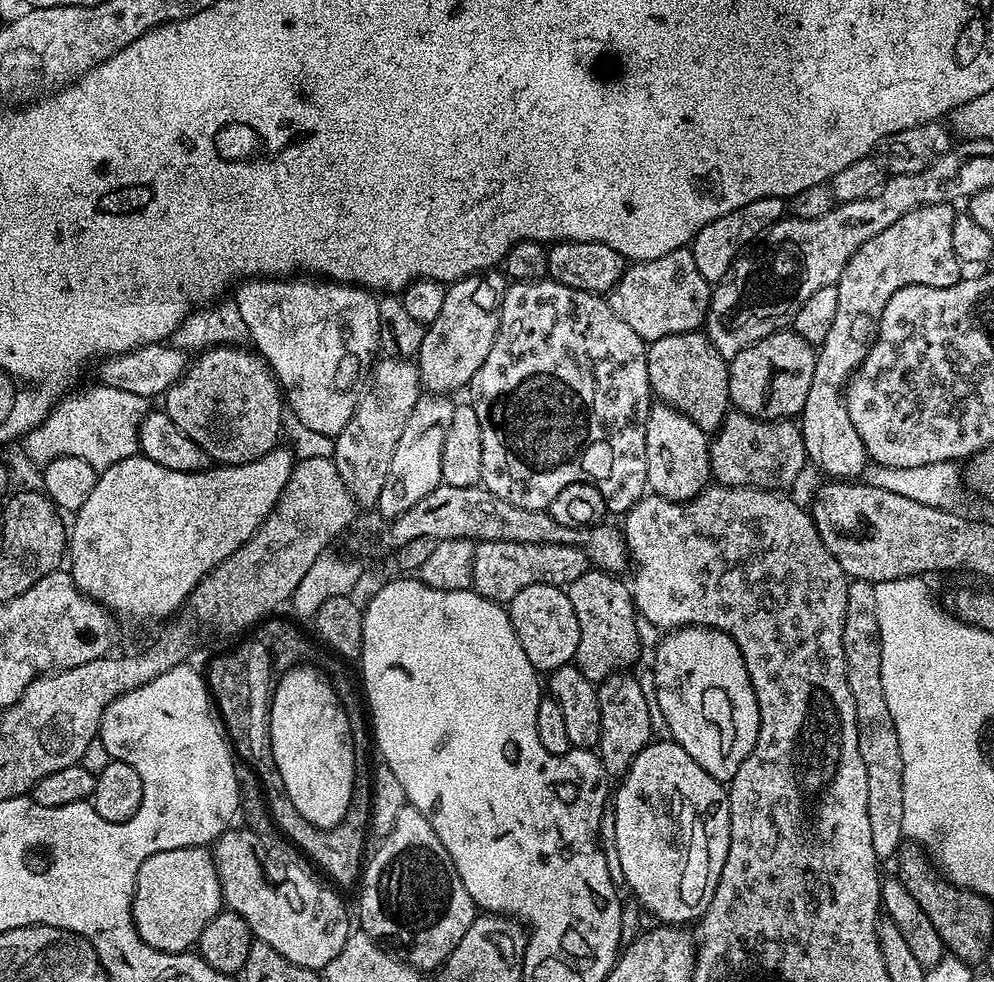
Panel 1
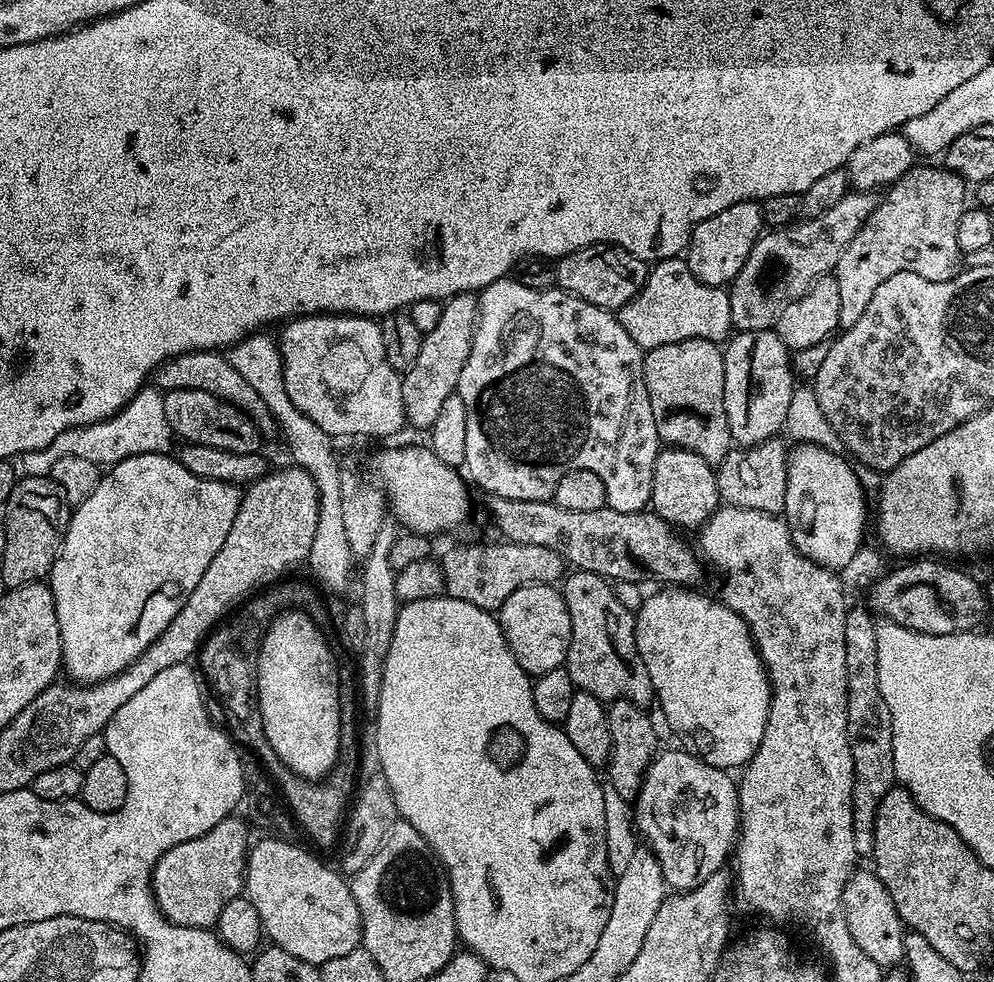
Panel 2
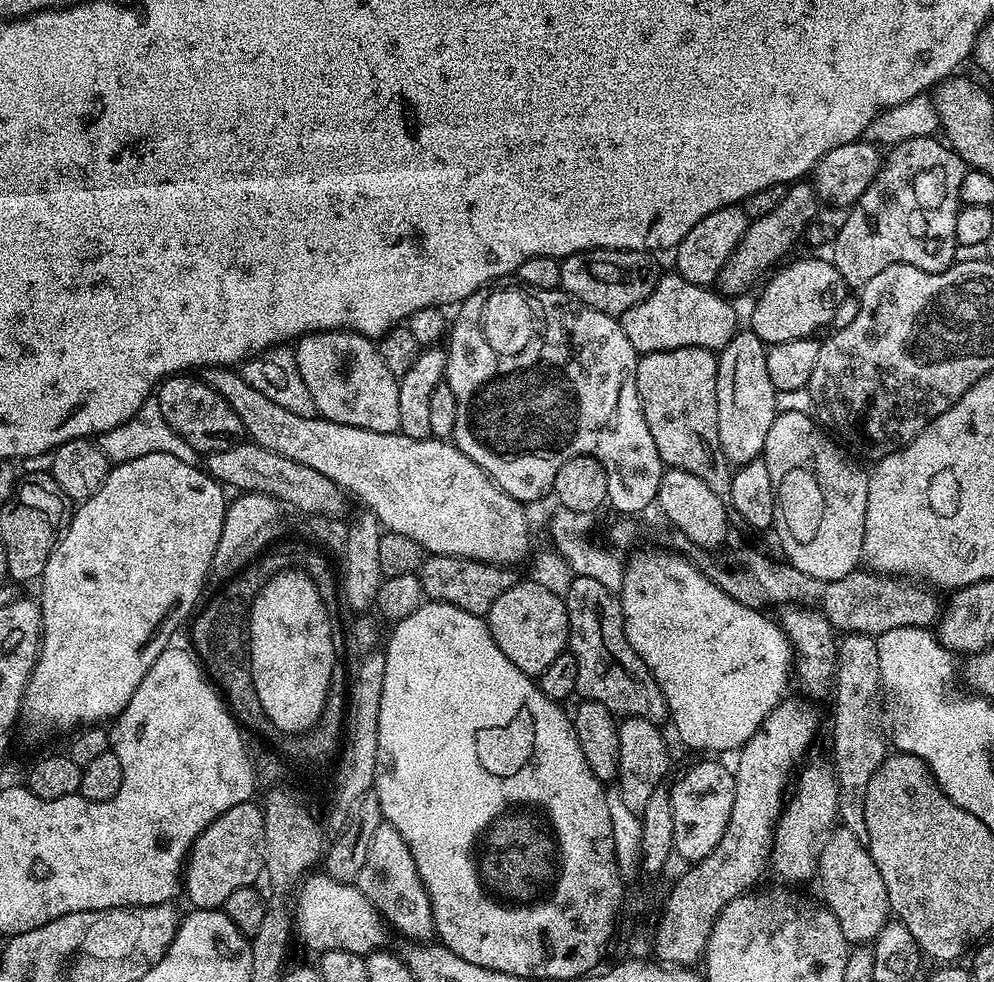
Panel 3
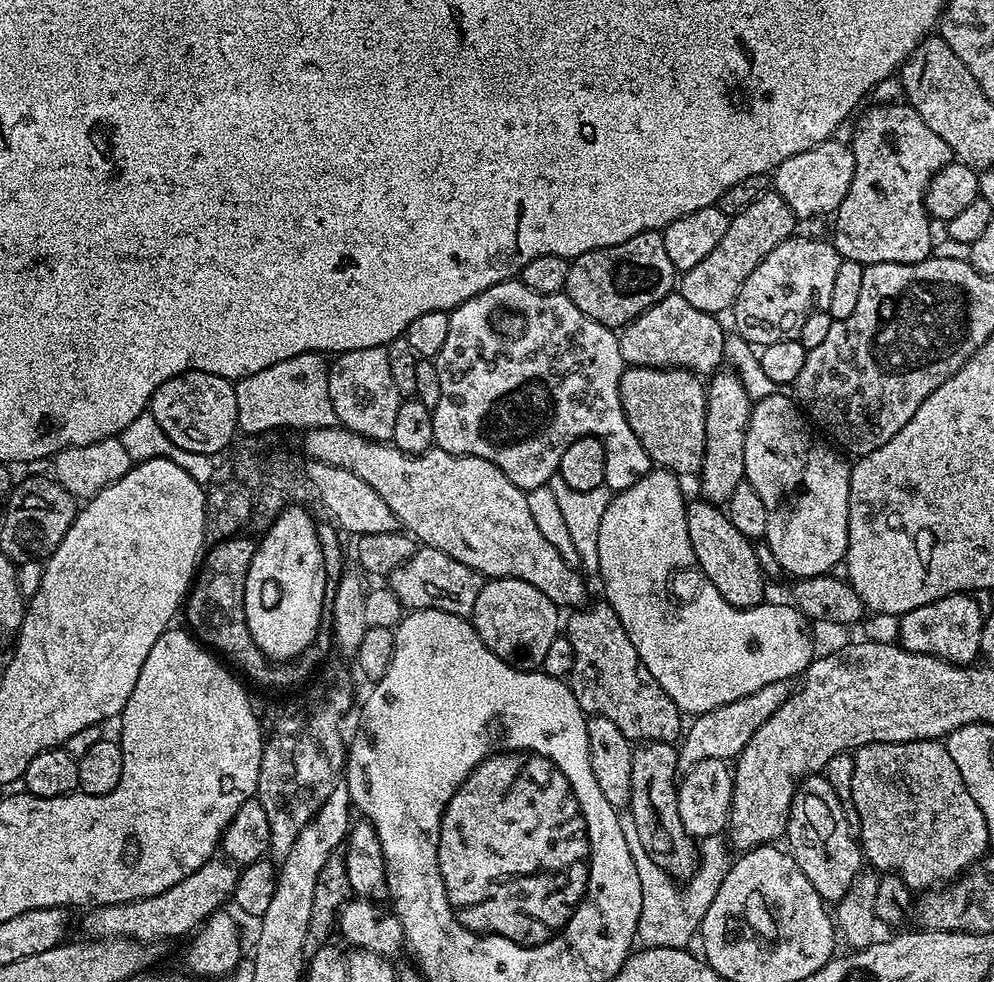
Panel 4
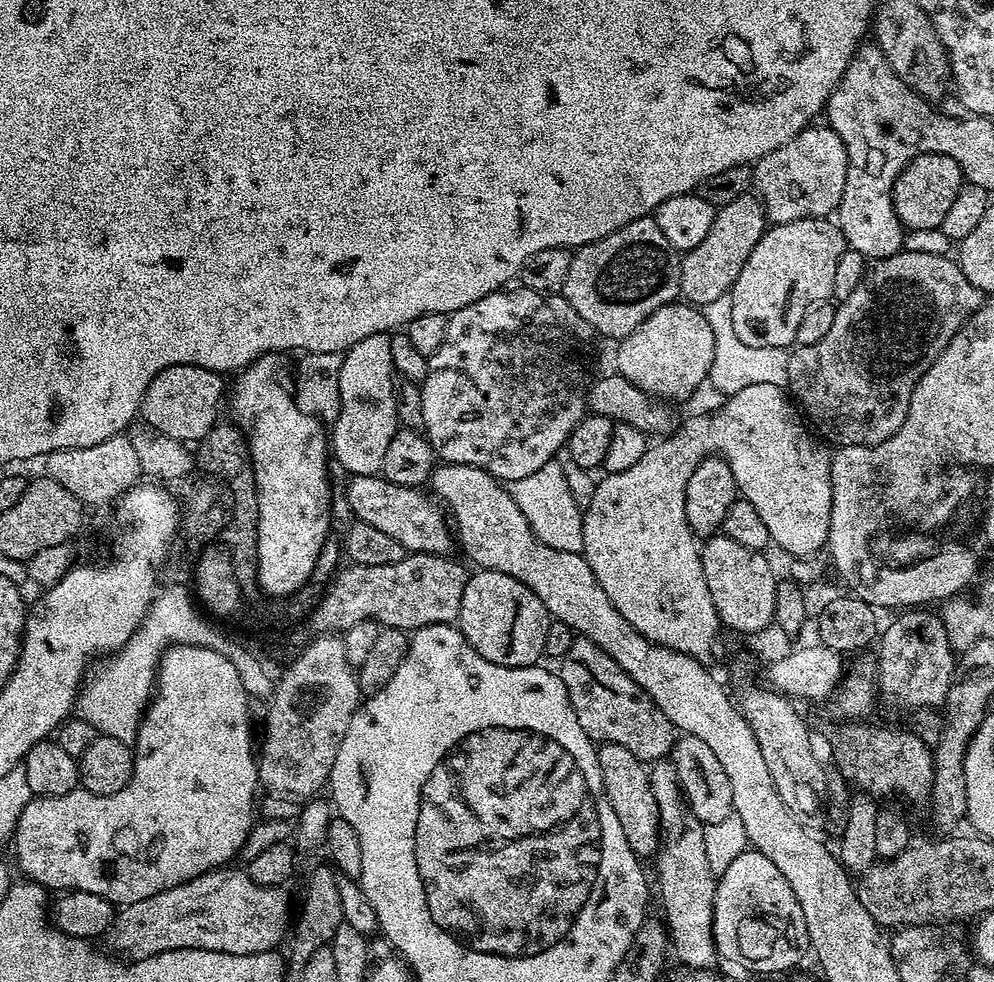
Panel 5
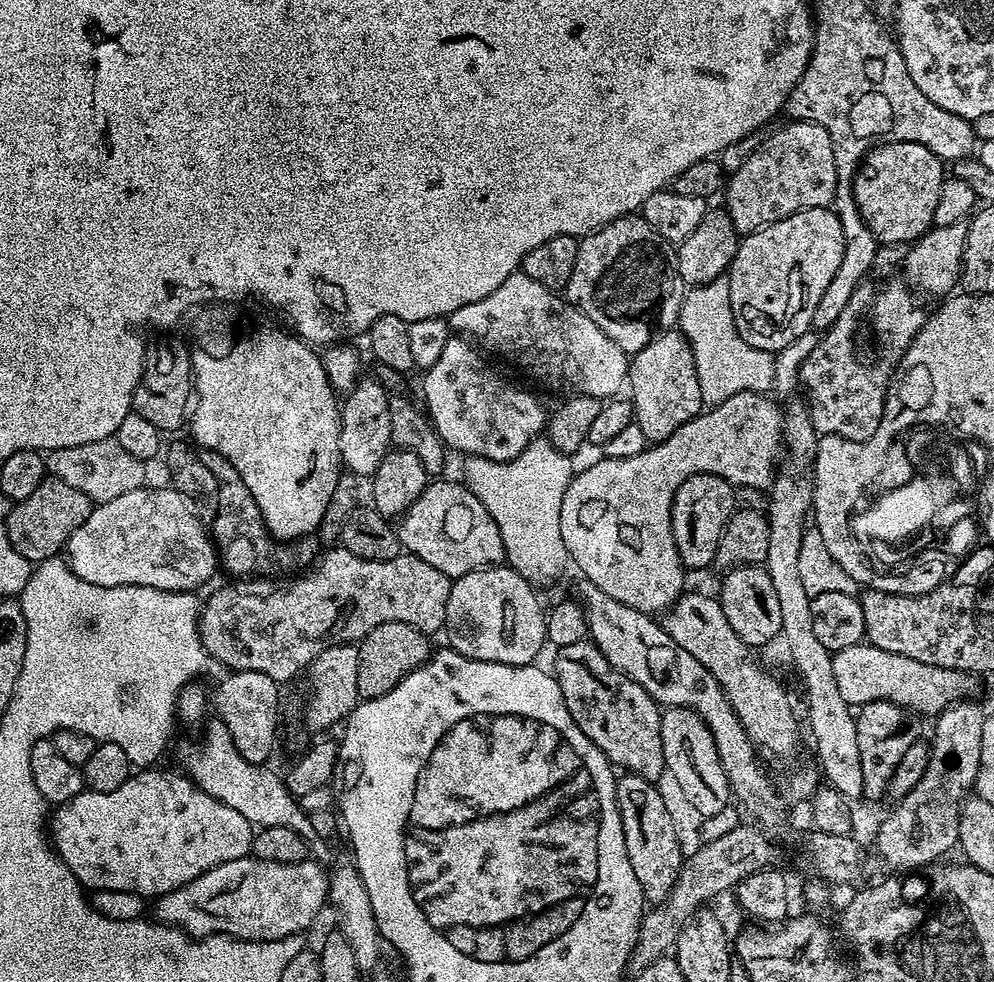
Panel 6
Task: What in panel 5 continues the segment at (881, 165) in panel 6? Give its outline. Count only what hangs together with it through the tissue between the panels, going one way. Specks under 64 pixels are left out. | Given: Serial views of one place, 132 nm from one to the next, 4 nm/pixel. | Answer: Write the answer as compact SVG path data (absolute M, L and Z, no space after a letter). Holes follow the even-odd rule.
M922 154L915 156L900 171L900 177L892 187L892 205L896 217L908 230L934 230L940 227L942 218L946 218L951 203L958 196L958 190L966 183L966 177L960 171L954 158L942 154Z

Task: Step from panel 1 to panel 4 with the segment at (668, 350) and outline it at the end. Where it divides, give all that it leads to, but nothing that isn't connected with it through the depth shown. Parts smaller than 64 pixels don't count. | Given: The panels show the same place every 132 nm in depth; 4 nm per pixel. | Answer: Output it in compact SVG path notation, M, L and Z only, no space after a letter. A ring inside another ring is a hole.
M635 366L625 367L624 373L618 377L618 387L620 390L620 398L618 408L622 415L626 418L626 422L630 422L630 430L634 430L634 435L638 437L638 442L642 442L642 446L646 446L646 454L652 459L653 465L667 468L669 472L676 473L677 477L684 476L695 477L702 466L702 458L706 450L706 422L708 421L708 394L706 384L697 373L687 368L637 368Z

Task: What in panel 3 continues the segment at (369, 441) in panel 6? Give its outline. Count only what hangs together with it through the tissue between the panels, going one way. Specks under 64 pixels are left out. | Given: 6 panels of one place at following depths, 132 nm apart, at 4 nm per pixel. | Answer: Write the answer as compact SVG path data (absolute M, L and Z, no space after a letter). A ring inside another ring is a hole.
M309 332L306 336L301 336L295 341L294 351L297 360L298 372L301 374L302 382L306 384L310 392L310 398L314 400L314 406L317 413L323 419L330 422L338 422L342 426L358 426L362 430L374 430L375 432L399 432L400 423L398 422L398 386L400 381L396 375L390 370L390 366L386 366L386 362L382 358L379 347L369 337L359 336L357 332Z

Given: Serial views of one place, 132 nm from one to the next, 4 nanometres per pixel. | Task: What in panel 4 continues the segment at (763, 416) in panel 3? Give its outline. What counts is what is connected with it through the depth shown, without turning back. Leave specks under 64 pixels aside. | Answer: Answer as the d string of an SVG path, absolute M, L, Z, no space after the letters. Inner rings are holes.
M732 370L717 371L707 381L706 391L708 421L706 450L698 473L699 495L710 504L724 506L727 505L730 494L734 494L734 490L738 490L738 486L744 480L744 439L754 400L748 396L742 380Z

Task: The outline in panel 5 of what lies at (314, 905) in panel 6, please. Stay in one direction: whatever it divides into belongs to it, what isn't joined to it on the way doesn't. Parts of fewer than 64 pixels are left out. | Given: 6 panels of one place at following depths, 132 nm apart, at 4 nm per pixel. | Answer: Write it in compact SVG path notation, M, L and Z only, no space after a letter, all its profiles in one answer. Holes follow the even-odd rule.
M225 866L194 878L182 886L162 890L162 894L142 898L142 902L123 905L107 930L106 941L108 940L109 946L113 948L111 951L117 957L127 958L129 961L150 958L159 952L179 948L197 948L239 956L270 952L277 947L276 943L280 939L285 939L290 928L288 896L284 891L283 887L267 888L256 884L248 877L247 871L240 869L239 872L236 866Z

